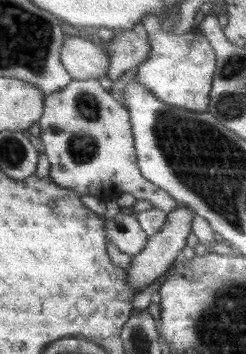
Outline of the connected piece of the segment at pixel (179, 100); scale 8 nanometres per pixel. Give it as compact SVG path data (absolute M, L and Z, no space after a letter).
M149 16L142 23L148 34L150 55L139 67L137 80L168 106L193 112L205 112L209 104L209 92L217 59L208 40L197 28L184 34L173 34L160 28L160 20Z

